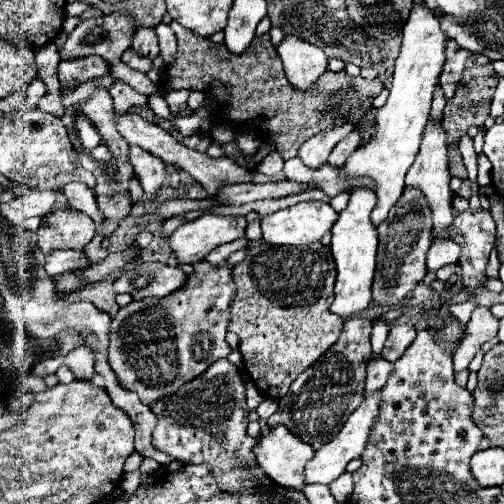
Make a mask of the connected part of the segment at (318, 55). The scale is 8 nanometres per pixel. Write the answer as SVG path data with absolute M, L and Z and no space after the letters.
M286 36L276 52L284 64L286 78L298 92L306 92L326 70L328 58L322 48L294 36Z

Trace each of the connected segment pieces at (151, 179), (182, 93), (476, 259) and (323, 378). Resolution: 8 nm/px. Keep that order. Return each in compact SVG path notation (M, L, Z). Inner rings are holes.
M130 146L130 164L134 168L134 174L140 178L144 192L154 198L166 182L164 162L139 146Z
M186 90L162 92L162 96L164 96L164 100L168 102L168 106L170 106L170 112L172 112L172 114L176 114L176 110L178 110L182 104L186 104L186 100L188 100L188 92L186 92Z
M464 210L458 212L450 226L450 240L458 242L462 248L462 256L458 260L462 268L462 280L468 290L482 286L486 280L484 268L488 262L488 254L494 246L496 224L488 210Z
M348 318L340 332L340 338L334 346L328 348L310 368L306 368L290 386L290 392L278 400L278 410L268 418L268 426L284 424L288 430L300 440L318 448L334 434L340 432L348 416L360 406L364 400L364 380L366 380L366 364L372 356L370 350L370 320Z

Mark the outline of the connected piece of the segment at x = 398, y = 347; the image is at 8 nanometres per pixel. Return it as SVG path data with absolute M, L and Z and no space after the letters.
M402 324L402 326L390 328L390 334L388 334L384 350L382 350L382 358L388 362L396 362L404 354L404 350L414 342L414 338L416 338L416 330L412 324Z

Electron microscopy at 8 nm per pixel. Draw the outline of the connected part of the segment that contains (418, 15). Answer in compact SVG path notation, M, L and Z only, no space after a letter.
M424 4L414 6L408 22L402 28L402 50L396 58L390 96L386 104L376 110L374 134L366 144L360 144L360 148L354 154L350 154L346 164L340 168L340 180L352 180L352 178L374 180L376 184L374 194L378 198L378 204L372 210L374 228L378 228L378 224L386 220L388 210L394 206L394 202L402 194L404 176L418 154L422 132L430 114L434 86L442 72L446 42L448 38L440 30L436 16Z

